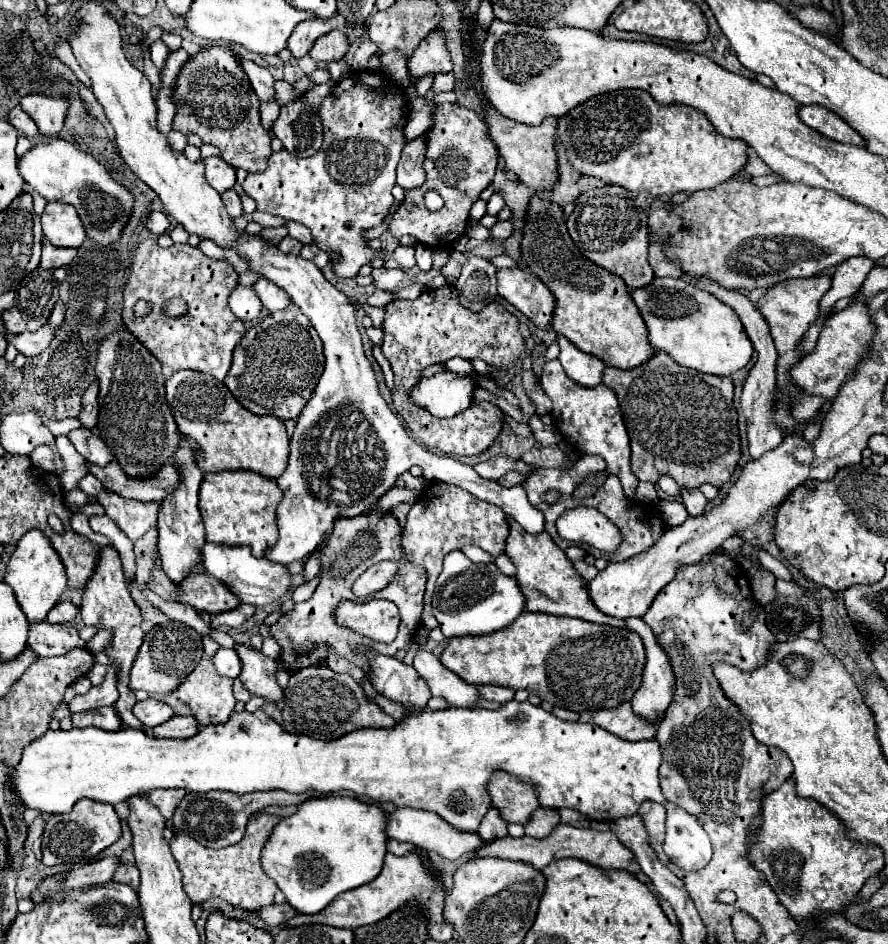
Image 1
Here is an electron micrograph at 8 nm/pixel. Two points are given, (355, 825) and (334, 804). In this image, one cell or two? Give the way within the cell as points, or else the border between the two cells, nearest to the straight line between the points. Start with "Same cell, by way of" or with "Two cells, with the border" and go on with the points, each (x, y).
Same cell, by way of (346, 817)

